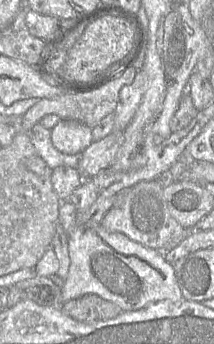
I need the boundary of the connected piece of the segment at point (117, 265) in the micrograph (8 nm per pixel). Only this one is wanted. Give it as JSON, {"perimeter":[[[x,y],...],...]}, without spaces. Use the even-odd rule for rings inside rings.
{"perimeter":[[[64,201],[59,206],[58,223],[68,235],[70,268],[67,278],[62,282],[62,304],[85,295],[94,294],[108,300],[122,311],[139,310],[162,300],[180,302],[184,300],[178,285],[174,266],[166,261],[165,252],[146,247],[118,232],[109,232],[101,224],[88,228],[77,223],[77,211],[74,204]]]}

